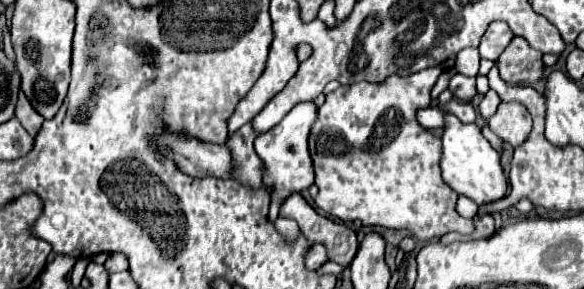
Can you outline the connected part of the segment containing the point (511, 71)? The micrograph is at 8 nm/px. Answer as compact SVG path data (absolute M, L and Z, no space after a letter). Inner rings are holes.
M515 37L497 59L501 79L511 85L533 85L543 79L543 53Z

